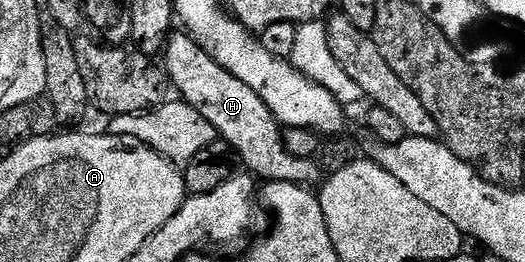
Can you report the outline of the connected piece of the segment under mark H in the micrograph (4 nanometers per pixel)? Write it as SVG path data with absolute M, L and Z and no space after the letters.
M187 33L169 34L162 52L162 70L179 98L188 103L210 125L214 125L217 136L236 150L236 158L244 163L257 180L270 183L298 183L301 185L319 184L322 179L320 164L315 158L296 157L286 149L283 143L282 124L266 109L266 101L250 89L250 85L238 81L234 73L222 69L196 44L196 40Z

